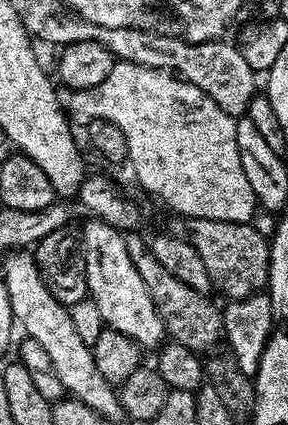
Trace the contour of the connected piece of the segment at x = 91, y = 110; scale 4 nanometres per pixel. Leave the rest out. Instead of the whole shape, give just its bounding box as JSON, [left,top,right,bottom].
[57,60,258,224]

